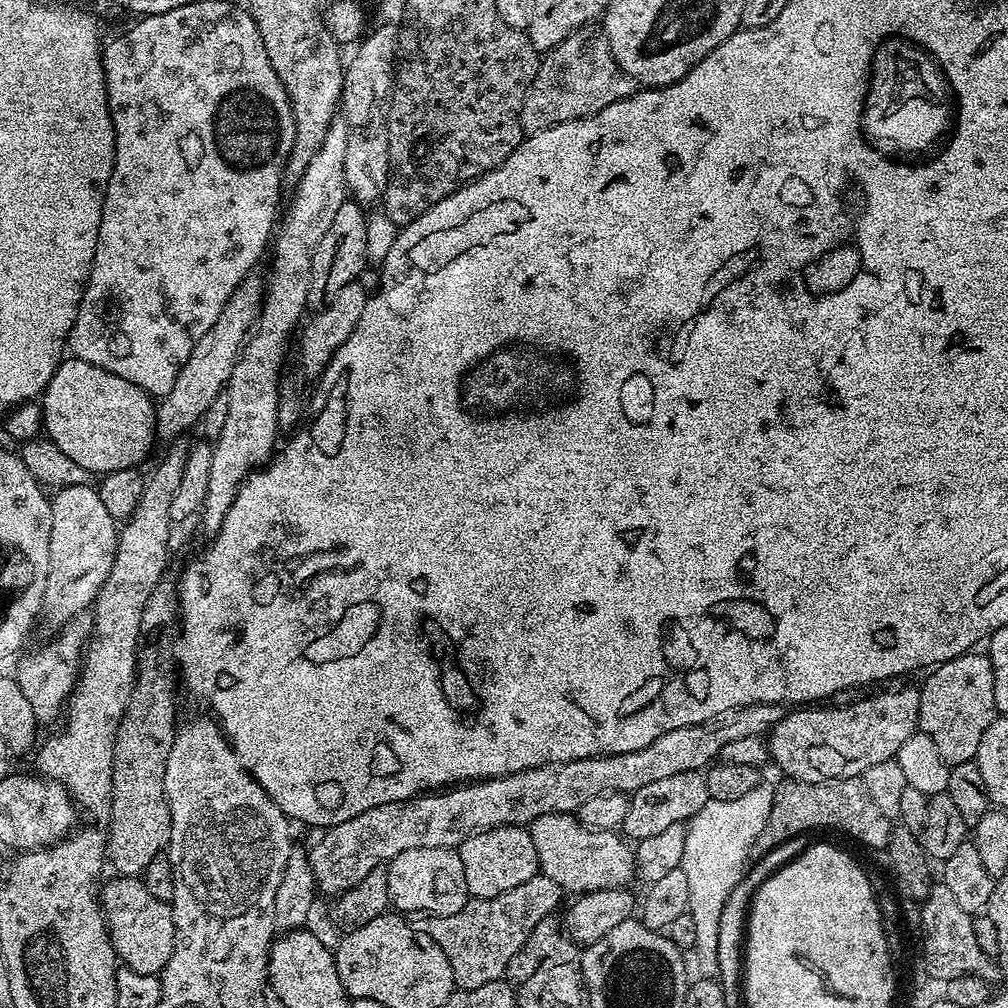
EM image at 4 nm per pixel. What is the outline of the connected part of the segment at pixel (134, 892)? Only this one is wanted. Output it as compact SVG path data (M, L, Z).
M117 875L99 893L117 959L138 974L159 975L173 953L176 927L169 901L154 898L143 879Z

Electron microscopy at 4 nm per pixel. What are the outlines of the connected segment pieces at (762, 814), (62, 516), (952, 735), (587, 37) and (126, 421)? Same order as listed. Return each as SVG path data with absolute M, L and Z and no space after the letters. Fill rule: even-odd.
M762 782L750 794L746 794L737 800L714 800L708 799L706 806L698 810L691 820L687 821L687 832L685 834L685 849L682 852L680 869L686 874L688 885L690 885L690 902L688 913L693 916L695 923L695 940L718 940L718 928L721 921L722 906L730 897L738 882L743 878L750 864L754 838L762 830L762 826L768 824L770 818L770 806L772 805L773 789L767 788L767 783Z
M89 484L66 486L51 497L52 517L50 518L50 566L46 578L43 615L55 626L63 626L73 618L89 611L96 603L96 596L102 590L110 570L114 566L114 554L118 539L118 522L106 510L99 491Z
M973 650L963 652L958 658L948 660L929 671L924 684L919 685L920 705L918 718L919 731L926 733L930 742L938 746L938 754L949 766L975 760L978 742L982 742L982 734L986 734L986 726L997 718L996 703L994 702L994 666L992 660L983 651Z
M585 26L571 32L541 59L540 68L524 99L520 124L525 133L531 134L562 122L584 120L606 110L606 106L614 106L614 102L630 98L637 90L636 80L622 70L603 31L596 26Z
M75 358L60 361L56 373L42 393L43 431L87 472L107 474L143 465L152 443L157 443L156 410L153 397L134 382L118 378L90 362Z

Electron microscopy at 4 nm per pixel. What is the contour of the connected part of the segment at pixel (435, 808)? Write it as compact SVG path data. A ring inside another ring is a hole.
M751 704L731 708L701 724L670 730L662 734L662 738L650 742L650 746L630 754L591 756L565 764L527 768L524 772L509 776L464 782L447 790L433 790L415 796L412 800L374 806L374 810L366 810L358 814L358 818L350 818L350 822L327 829L321 835L324 837L313 848L307 849L317 889L325 897L335 898L341 892L358 886L358 882L362 882L370 870L387 865L389 860L402 854L402 850L459 849L466 838L491 828L507 824L528 826L538 817L551 812L576 814L582 806L586 806L586 802L590 802L590 798L598 798L598 794L631 794L642 790L642 786L650 786L650 782L659 782L674 774L707 769L719 757L726 742L771 733L784 715L786 708L783 704Z

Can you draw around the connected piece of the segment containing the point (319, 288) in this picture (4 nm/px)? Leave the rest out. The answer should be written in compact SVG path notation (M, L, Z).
M349 198L344 201L330 222L330 230L318 242L312 263L312 292L308 296L309 309L319 310L336 296L347 284L355 284L361 279L360 271L369 263L366 250L366 226L368 216L365 209Z

